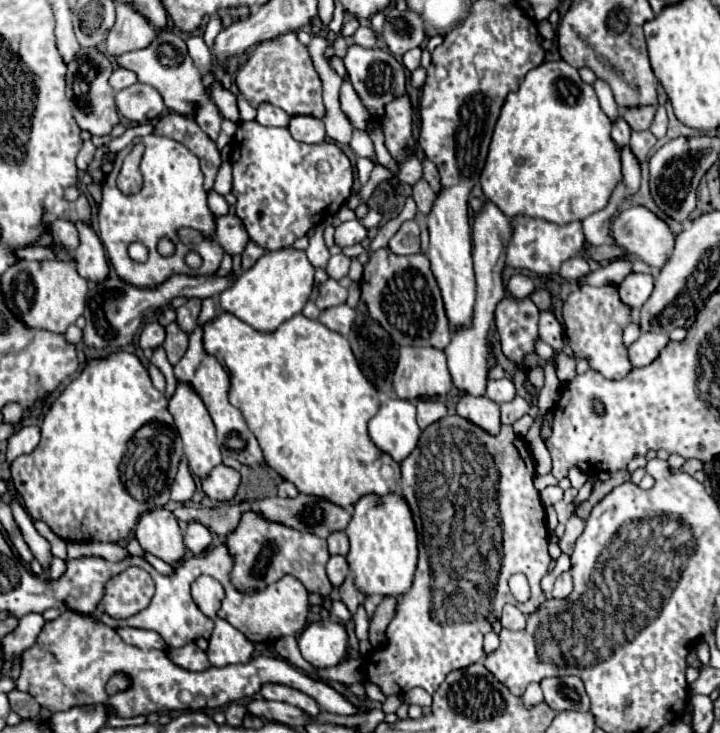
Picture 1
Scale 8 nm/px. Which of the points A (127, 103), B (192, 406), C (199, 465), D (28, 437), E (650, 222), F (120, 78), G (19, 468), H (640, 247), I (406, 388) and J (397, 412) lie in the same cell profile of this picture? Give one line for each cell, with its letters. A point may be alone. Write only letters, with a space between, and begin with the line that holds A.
A
B C
D
E H
F
G
I
J

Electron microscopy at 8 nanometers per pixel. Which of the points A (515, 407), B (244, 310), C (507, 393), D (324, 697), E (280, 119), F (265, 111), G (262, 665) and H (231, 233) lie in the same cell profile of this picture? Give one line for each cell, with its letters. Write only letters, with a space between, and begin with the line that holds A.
A
B
C
D G
E F
H

